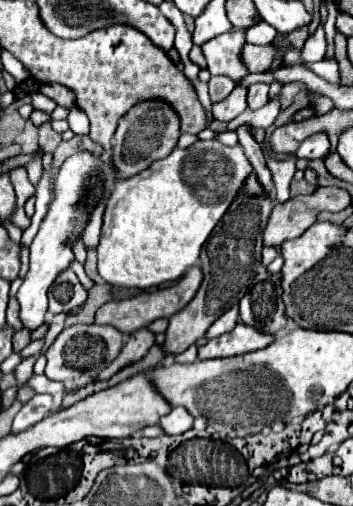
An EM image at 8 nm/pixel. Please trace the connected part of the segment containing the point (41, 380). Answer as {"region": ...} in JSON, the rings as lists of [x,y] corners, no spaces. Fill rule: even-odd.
{"region":[[[33,375],[27,385],[33,387],[35,393],[49,393],[49,395],[55,395],[55,393],[63,391],[63,383],[51,381],[51,379],[47,379],[45,375]]]}

